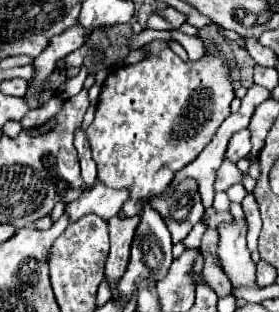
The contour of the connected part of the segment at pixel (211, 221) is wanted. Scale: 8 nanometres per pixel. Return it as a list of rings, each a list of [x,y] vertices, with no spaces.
[[[212,206],[205,209],[204,215],[201,218],[201,221],[213,229],[216,229],[220,223],[231,222],[232,220],[233,216],[229,212],[218,212]]]

